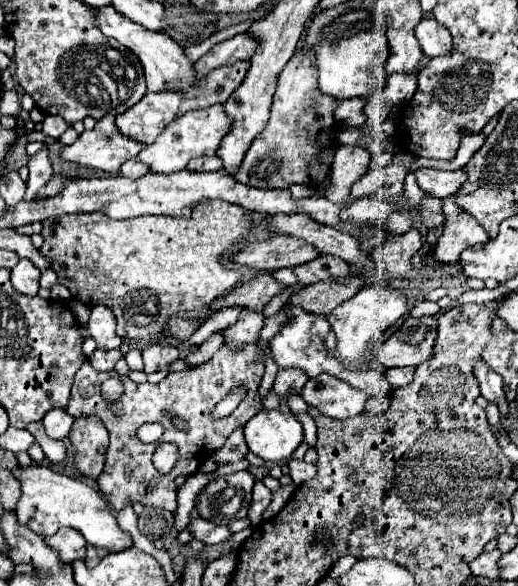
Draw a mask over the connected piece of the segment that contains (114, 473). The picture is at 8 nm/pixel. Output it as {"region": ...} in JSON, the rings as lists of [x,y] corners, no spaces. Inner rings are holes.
{"region":[[[244,345],[238,349],[232,347],[222,347],[210,361],[192,367],[188,371],[176,371],[168,373],[160,383],[134,383],[130,377],[120,377],[124,383],[124,393],[122,399],[116,403],[106,403],[102,397],[102,383],[110,377],[118,379],[116,371],[96,371],[90,361],[84,361],[84,365],[76,371],[76,379],[72,385],[72,397],[66,407],[66,411],[72,417],[80,415],[100,415],[104,417],[104,423],[110,433],[110,447],[106,451],[106,467],[98,477],[98,487],[110,501],[110,505],[120,511],[128,501],[142,503],[146,507],[160,507],[166,511],[176,511],[176,485],[174,477],[178,475],[194,475],[198,467],[216,451],[224,445],[228,435],[244,425],[250,417],[254,417],[260,411],[260,397],[258,397],[258,385],[262,379],[262,371],[252,371],[248,363],[256,359],[256,347]],[[234,387],[246,387],[246,397],[242,403],[224,419],[212,419],[210,411],[218,401],[222,401]],[[172,417],[184,419],[186,429],[178,429],[172,423]],[[144,423],[162,423],[164,425],[164,435],[160,437],[162,441],[156,443],[142,443],[136,437],[136,431]],[[160,443],[174,443],[178,447],[178,461],[170,473],[160,473],[154,463],[152,455]]]}

